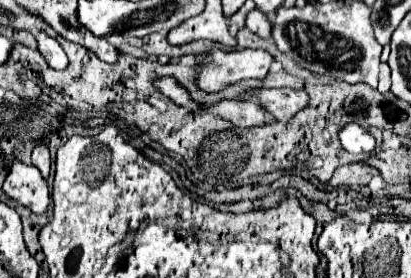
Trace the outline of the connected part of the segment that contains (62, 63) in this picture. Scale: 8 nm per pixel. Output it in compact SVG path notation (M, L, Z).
M37 31L35 39L37 39L39 53L45 57L45 61L53 69L65 69L67 67L67 55L65 55L65 51L61 49L61 45L53 37L49 37L45 31Z

